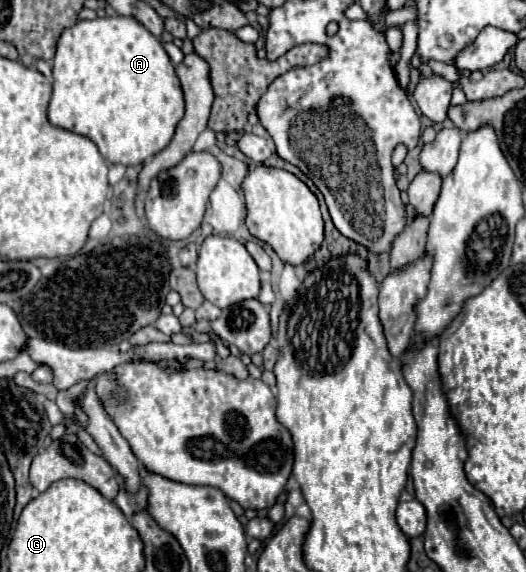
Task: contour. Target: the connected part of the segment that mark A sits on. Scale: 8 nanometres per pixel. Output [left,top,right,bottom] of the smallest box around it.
[47,16,185,166]

